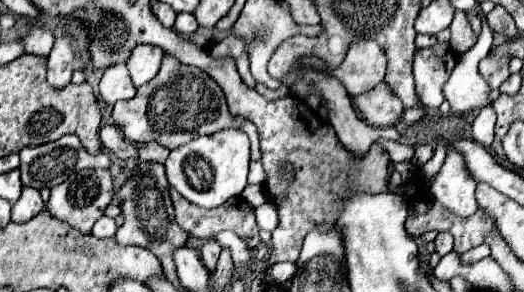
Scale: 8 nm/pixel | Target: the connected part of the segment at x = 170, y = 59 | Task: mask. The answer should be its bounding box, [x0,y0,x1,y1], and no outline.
[114,54,240,150]

